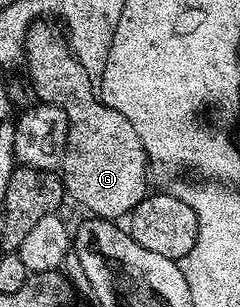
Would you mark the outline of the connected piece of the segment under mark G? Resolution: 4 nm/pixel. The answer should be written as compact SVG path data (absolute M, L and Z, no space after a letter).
M49 20L33 23L26 36L24 59L35 98L40 103L59 105L67 114L67 146L59 169L66 195L98 219L114 221L126 217L149 192L149 159L134 126L123 114L102 103L90 76L56 23Z

